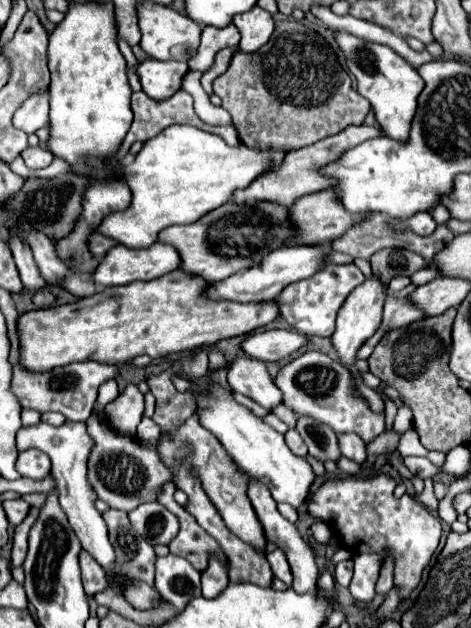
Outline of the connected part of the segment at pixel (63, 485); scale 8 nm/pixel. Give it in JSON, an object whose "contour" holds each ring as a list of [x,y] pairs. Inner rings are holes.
{"contour":[[[66,421],[62,427],[48,427],[46,423],[22,427],[16,435],[16,445],[18,445],[18,451],[40,449],[50,457],[52,475],[56,479],[56,489],[60,493],[60,507],[64,509],[84,551],[88,551],[100,563],[100,567],[106,571],[106,577],[114,579],[116,577],[114,547],[108,541],[108,531],[106,531],[104,519],[94,507],[96,493],[92,493],[92,487],[88,485],[88,479],[86,479],[86,461],[88,461],[88,453],[92,451],[92,437],[88,437],[88,431],[84,429],[84,421],[80,421],[80,423]]]}

